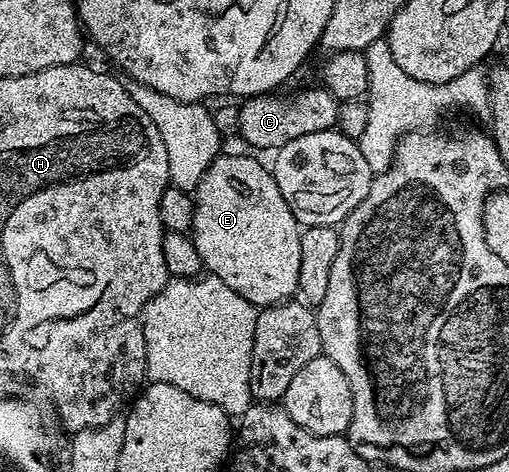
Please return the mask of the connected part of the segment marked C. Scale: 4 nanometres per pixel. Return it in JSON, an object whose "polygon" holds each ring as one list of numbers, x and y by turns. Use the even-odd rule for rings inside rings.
{"polygon":[[316,86,316,91,307,91,300,99,286,99,283,93,253,95,242,100,239,107,239,135,251,147,259,151,274,152,297,137,309,133,330,131,339,122,340,100,333,97,326,87]]}

